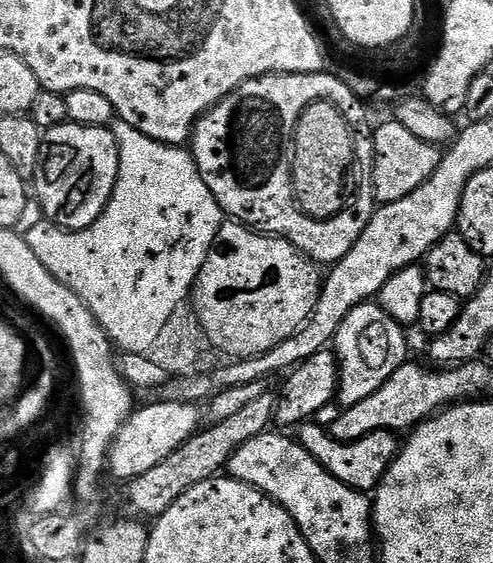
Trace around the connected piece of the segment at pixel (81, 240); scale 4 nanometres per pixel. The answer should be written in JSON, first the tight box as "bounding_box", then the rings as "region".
{"bounding_box":[23,120,223,354],"region":[[[120,120],[114,121],[111,129],[119,148],[119,176],[101,215],[88,228],[78,231],[63,230],[40,220],[24,231],[23,237],[43,268],[81,297],[120,353],[145,354],[152,351],[163,324],[171,320],[171,312],[190,297],[197,273],[221,231],[223,215],[188,149],[151,140],[151,136],[143,136],[143,132]]]}

